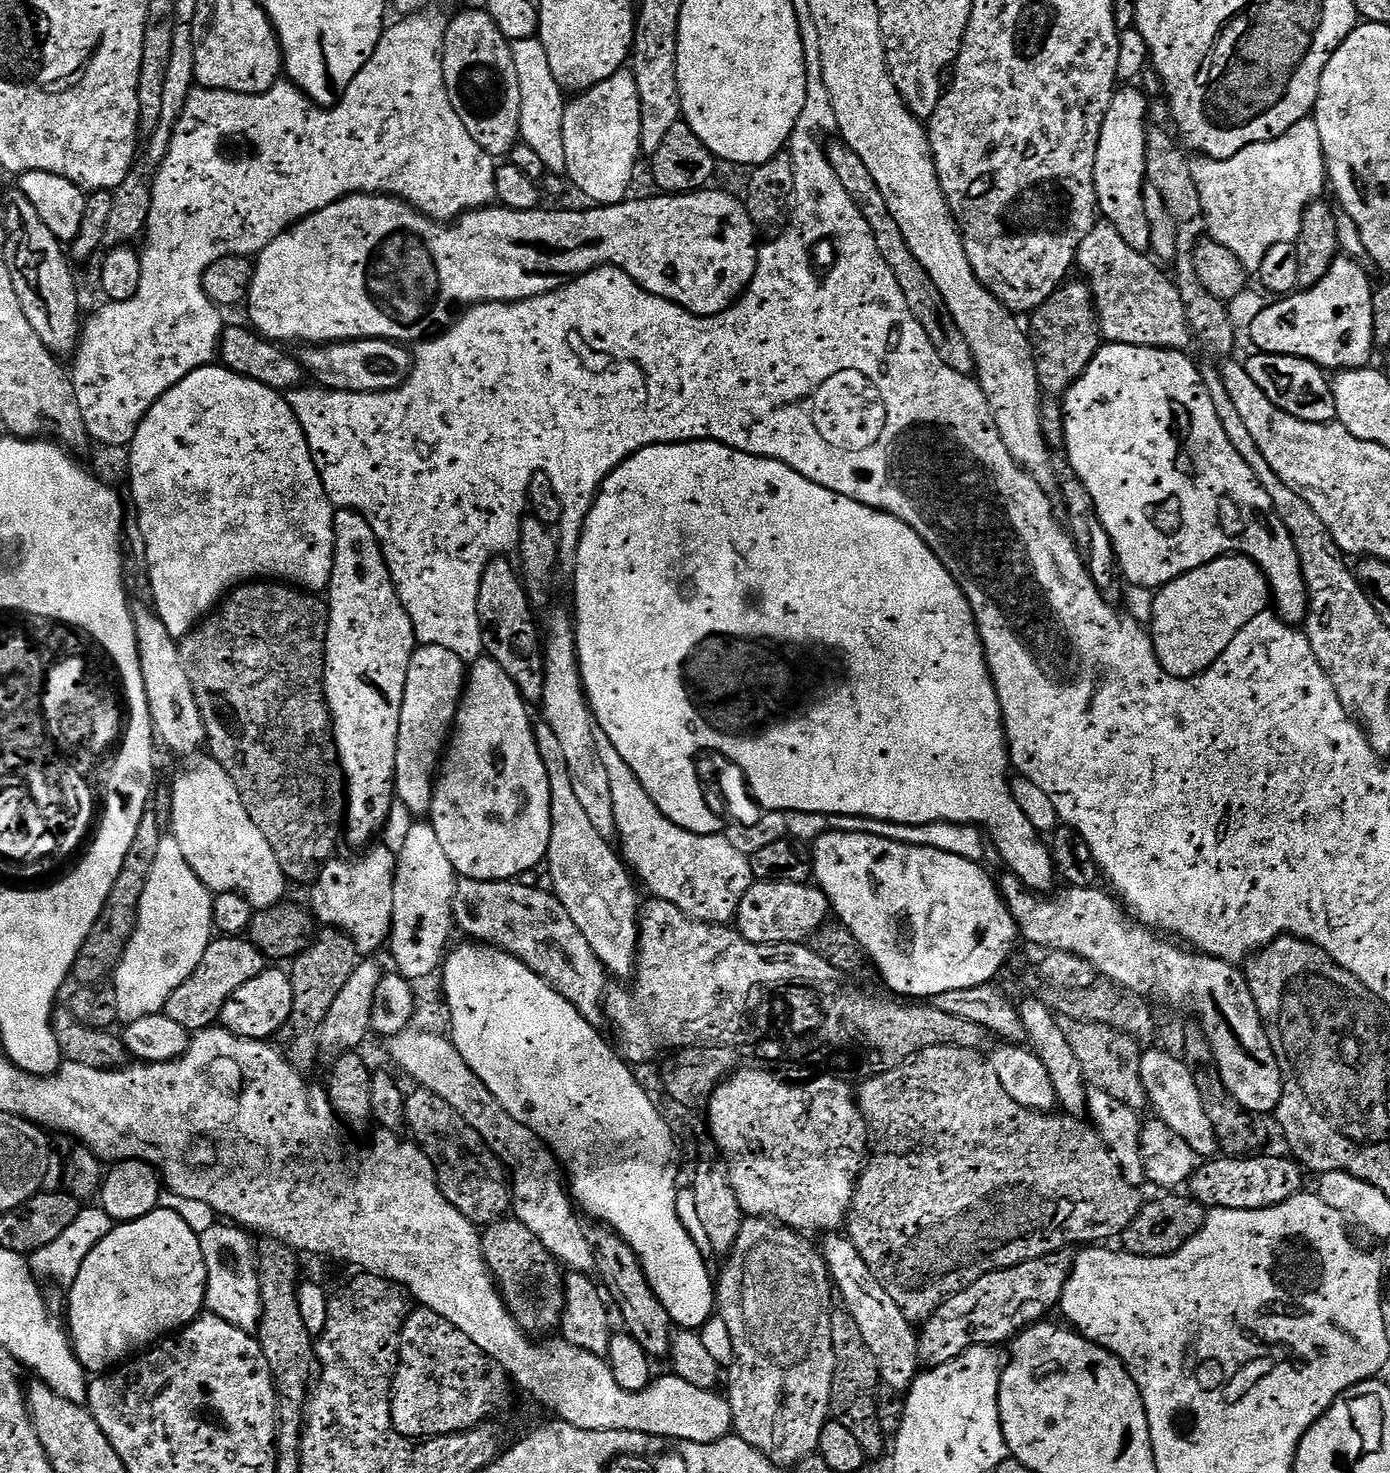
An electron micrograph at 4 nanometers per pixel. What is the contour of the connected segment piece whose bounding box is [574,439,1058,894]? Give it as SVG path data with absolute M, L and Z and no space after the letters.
M690 440L687 444L651 444L648 448L638 450L628 460L623 460L619 468L604 479L604 485L596 494L596 500L592 503L590 514L584 520L584 529L580 531L580 545L576 551L576 612L574 611L574 625L576 631L576 653L580 663L580 673L584 683L584 692L588 695L588 704L592 707L592 714L596 722L597 729L614 742L614 750L622 754L626 766L638 774L638 782L654 798L658 810L670 818L682 830L690 830L694 834L703 836L715 836L723 833L726 828L725 821L720 821L721 813L712 809L710 801L704 797L703 785L692 777L690 766L688 765L688 755L694 750L694 746L700 744L712 744L722 746L723 752L729 752L732 760L740 760L740 766L744 771L744 777L751 782L756 791L756 796L762 801L765 812L813 812L824 816L855 816L863 818L868 822L887 822L890 824L962 824L975 825L987 830L995 840L995 846L1000 851L1003 863L1015 874L1026 887L1034 892L1048 894L1052 891L1052 883L1057 883L1058 873L1056 865L1052 862L1052 853L1049 845L1042 841L1041 833L1037 832L1036 827L1026 818L1022 806L1012 793L1010 783L1010 757L1008 755L1008 741L1004 739L1004 715L998 702L996 687L992 681L992 675L988 669L988 663L984 657L984 647L980 641L980 635L976 629L976 619L972 613L970 602L966 594L958 586L958 582L942 566L942 562L922 542L922 538L906 522L894 518L888 512L879 512L870 506L862 506L862 502L854 502L842 494L833 494L826 490L826 486L818 486L810 482L810 478L802 478L798 470L786 466L777 460L762 458L761 456L751 456L737 448L731 448L725 444L719 444L717 440Z

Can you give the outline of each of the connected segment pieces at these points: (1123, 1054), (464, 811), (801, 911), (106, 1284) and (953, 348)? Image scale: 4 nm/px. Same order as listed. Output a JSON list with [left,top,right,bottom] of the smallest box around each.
[[1059,1016,1146,1110],[430,654,550,880],[734,880,829,944],[66,1206,206,1374],[826,142,976,376]]

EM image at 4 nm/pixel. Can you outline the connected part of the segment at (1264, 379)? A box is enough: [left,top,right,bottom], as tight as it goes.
[1246,352,1336,424]

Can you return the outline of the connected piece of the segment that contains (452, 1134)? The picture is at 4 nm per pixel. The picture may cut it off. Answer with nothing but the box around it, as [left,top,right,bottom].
[404,1087,512,1224]

